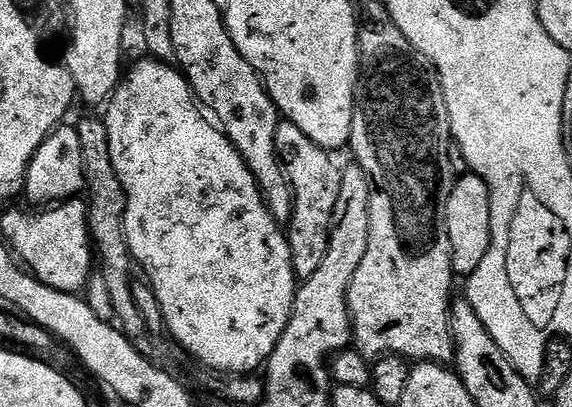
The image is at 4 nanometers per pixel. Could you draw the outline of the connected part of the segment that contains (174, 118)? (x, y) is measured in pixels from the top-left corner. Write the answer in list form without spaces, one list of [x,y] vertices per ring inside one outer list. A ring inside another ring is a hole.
[[[144,57],[143,60],[138,62],[132,70],[123,74],[122,80],[119,85],[116,86],[115,93],[112,94],[110,100],[107,102],[106,110],[108,114],[103,118],[108,128],[108,134],[110,135],[110,159],[114,163],[114,171],[118,171],[118,179],[122,183],[122,187],[126,191],[126,215],[124,216],[124,226],[126,227],[126,239],[128,240],[128,246],[132,252],[132,260],[137,266],[140,265],[144,268],[143,276],[146,278],[149,285],[152,286],[154,295],[158,295],[158,303],[162,307],[162,315],[164,316],[164,328],[167,336],[173,337],[190,356],[196,361],[201,361],[208,369],[217,369],[218,372],[224,373],[220,375],[252,375],[257,372],[256,368],[263,366],[271,357],[272,352],[276,349],[276,345],[282,339],[282,335],[286,331],[288,326],[288,320],[292,318],[292,304],[296,302],[296,291],[298,288],[298,278],[294,267],[292,266],[292,252],[288,246],[288,238],[285,230],[279,223],[272,217],[272,212],[268,209],[267,203],[264,201],[264,197],[260,194],[260,188],[258,183],[254,179],[254,175],[250,171],[250,167],[242,159],[242,155],[239,151],[232,146],[232,141],[229,139],[224,130],[217,127],[210,120],[209,114],[202,108],[196,92],[192,90],[192,85],[188,82],[187,77],[179,68],[173,67],[171,64],[157,61],[155,58]]]

